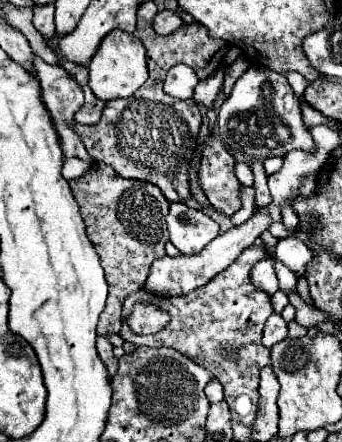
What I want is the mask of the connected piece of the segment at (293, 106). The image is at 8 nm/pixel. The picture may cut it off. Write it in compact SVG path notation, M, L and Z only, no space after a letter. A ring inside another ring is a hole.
M249 67L235 83L231 95L221 105L217 115L219 135L229 151L241 151L249 157L285 157L293 149L313 153L317 145L309 133L309 127L301 119L299 97L281 73L265 67ZM263 105L265 111L259 111ZM237 113L259 113L259 117L231 117Z

